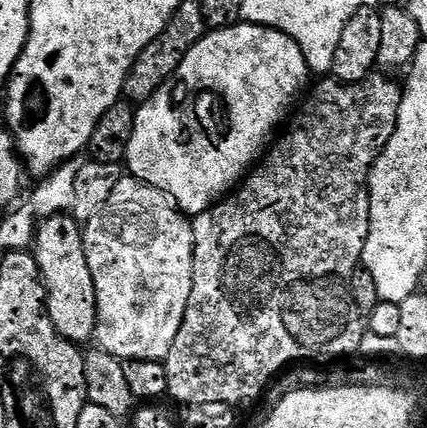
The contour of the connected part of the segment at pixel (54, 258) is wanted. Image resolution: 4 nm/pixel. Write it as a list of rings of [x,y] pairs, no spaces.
[[[73,214],[54,215],[37,224],[32,244],[34,260],[46,286],[46,308],[55,329],[70,343],[85,345],[98,333],[98,306],[96,285],[92,281],[92,269],[88,269],[88,257],[84,257],[83,228]]]

